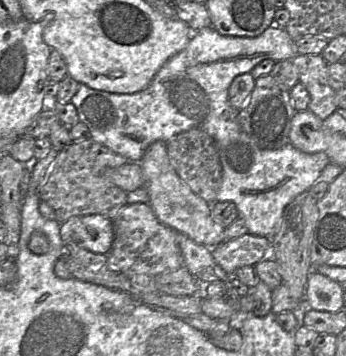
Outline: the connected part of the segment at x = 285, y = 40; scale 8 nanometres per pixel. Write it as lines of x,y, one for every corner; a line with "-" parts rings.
274,23
257,37
224,36
211,26
192,32
186,48
169,59
142,91
133,94
109,93
79,83
70,103
77,109
79,122
88,127
90,139
107,146
131,162
139,162
153,142
162,140
167,143
174,136
191,129
202,130
214,139
223,169
222,183
216,196
217,201
229,201
235,204
239,216
244,219
248,228
248,233
212,248
216,263
228,275
234,275
238,268
254,266
270,255
270,239
278,230
286,206
299,194
309,191
330,162
324,152
309,154
291,144
274,150
259,148
242,131
238,123
239,110
229,103
228,91
235,77
250,73
263,60
270,59
276,62
292,60
297,54
299,53
295,41
289,36
286,28
281,28

